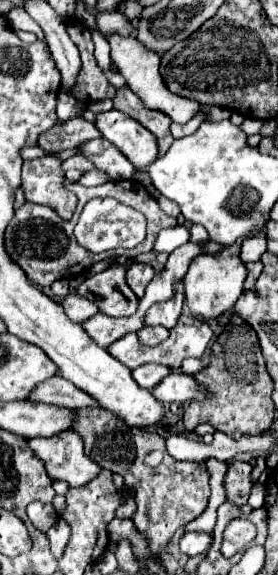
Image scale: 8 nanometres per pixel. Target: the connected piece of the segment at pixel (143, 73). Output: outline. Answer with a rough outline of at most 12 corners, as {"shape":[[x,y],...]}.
{"shape":[[109,34],[111,60],[149,110],[185,124],[227,108],[181,98],[159,74],[161,56],[135,36]]}

